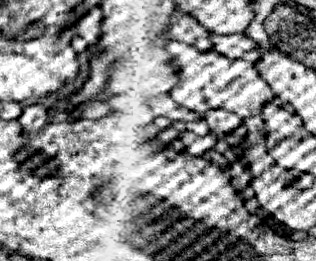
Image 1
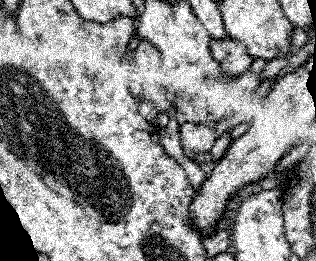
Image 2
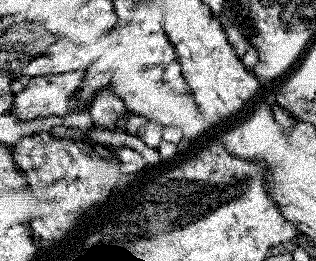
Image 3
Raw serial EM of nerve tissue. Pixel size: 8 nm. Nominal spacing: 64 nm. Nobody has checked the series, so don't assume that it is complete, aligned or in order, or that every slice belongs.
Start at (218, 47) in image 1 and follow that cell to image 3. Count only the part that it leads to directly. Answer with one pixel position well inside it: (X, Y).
(62, 58)

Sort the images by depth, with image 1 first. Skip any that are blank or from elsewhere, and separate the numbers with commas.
1, 2, 3

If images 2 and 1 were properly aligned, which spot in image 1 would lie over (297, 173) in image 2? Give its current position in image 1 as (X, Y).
(76, 12)

